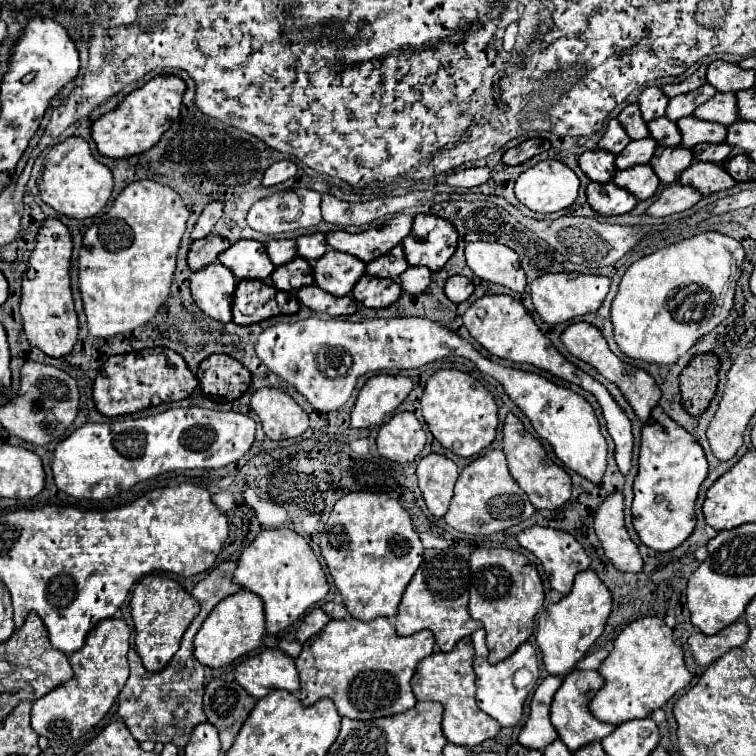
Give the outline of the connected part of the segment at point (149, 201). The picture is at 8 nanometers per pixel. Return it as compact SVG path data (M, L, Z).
M136 181L128 185L116 197L114 205L92 223L84 235L84 245L78 259L80 291L90 335L112 337L118 333L134 331L136 327L152 321L152 317L170 297L172 275L176 271L176 255L180 249L180 239L186 231L186 221L188 209L174 189L156 181Z

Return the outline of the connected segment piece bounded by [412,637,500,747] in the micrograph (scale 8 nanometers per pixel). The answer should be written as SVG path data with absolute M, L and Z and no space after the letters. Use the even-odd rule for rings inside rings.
M464 637L462 641L456 643L452 651L448 653L438 651L422 659L412 679L412 691L418 701L438 701L444 705L442 731L450 743L464 747L480 745L482 741L492 739L500 731L500 725L476 707L476 699L474 699L476 677L472 671L472 657L474 657L472 641L470 637Z

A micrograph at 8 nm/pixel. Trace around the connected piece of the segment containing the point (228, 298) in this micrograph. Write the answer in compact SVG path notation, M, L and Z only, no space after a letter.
M222 263L208 265L190 275L190 289L196 305L208 317L222 323L232 321L232 297L236 283L236 277Z

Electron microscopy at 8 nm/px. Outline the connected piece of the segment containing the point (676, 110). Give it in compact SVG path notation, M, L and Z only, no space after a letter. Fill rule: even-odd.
M706 83L706 85L702 85L700 89L688 93L688 95L674 97L674 99L670 99L670 103L668 103L668 107L666 107L666 117L668 117L670 121L678 121L678 119L682 119L682 117L686 117L686 115L692 115L694 109L696 109L698 105L702 105L704 101L708 101L714 93L716 93L716 89Z

